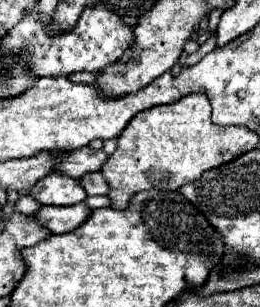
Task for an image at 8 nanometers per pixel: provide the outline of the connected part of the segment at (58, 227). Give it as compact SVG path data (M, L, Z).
M84 203L72 207L42 207L34 219L36 223L48 227L52 233L68 233L86 221L90 209Z

